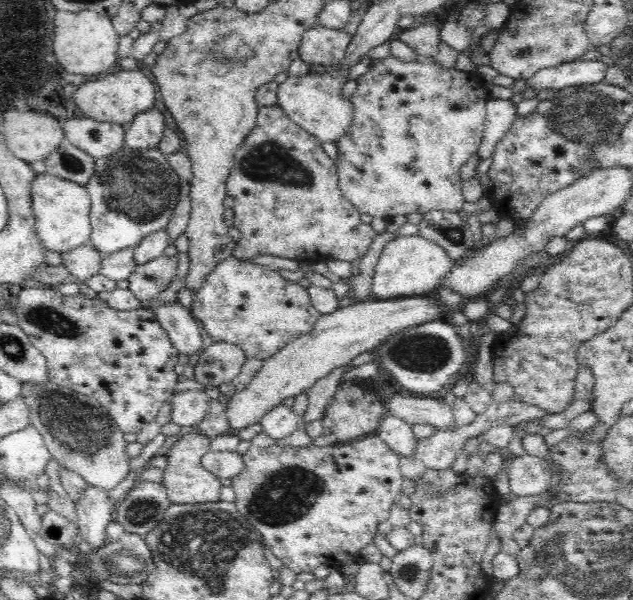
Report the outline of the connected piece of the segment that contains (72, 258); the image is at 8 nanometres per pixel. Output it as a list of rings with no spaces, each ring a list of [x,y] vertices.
[[[91,244],[63,252],[61,258],[69,273],[79,281],[100,274],[102,268],[103,255]]]

